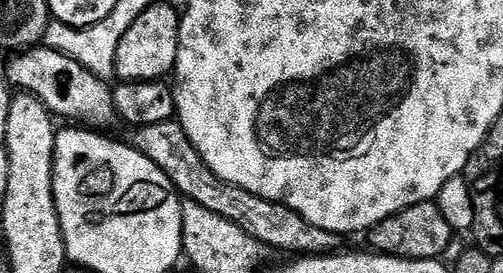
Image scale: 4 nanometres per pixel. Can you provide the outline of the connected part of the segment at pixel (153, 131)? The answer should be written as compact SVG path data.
M170 120L163 124L138 126L132 131L131 145L134 150L151 159L155 165L168 176L182 199L203 204L215 212L215 216L223 216L223 220L231 220L231 224L239 224L247 236L259 240L261 245L273 250L286 250L289 256L316 256L331 254L342 249L342 235L319 228L311 224L299 212L287 208L278 202L255 196L211 172L207 164L199 156L199 152L191 144L187 132L183 132L181 123Z

